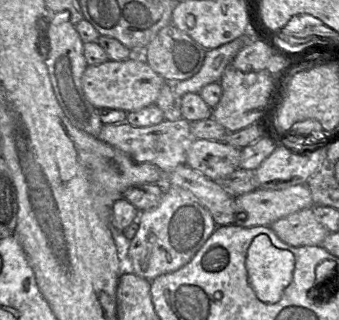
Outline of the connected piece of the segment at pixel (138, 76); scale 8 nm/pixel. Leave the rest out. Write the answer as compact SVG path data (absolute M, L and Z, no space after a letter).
M126 59L108 60L99 65L88 65L82 76L82 87L88 101L96 108L109 108L134 112L156 104L166 81L147 62Z

